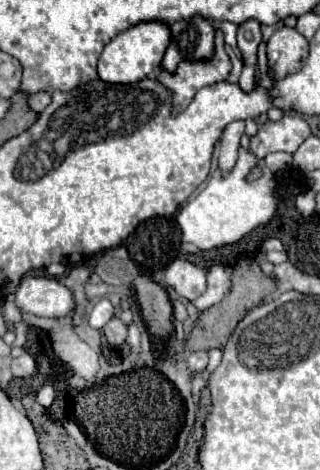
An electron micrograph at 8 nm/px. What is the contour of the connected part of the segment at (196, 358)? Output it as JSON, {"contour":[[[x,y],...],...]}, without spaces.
{"contour":[[[193,352],[187,358],[187,364],[193,372],[203,372],[207,366],[207,352]]]}

